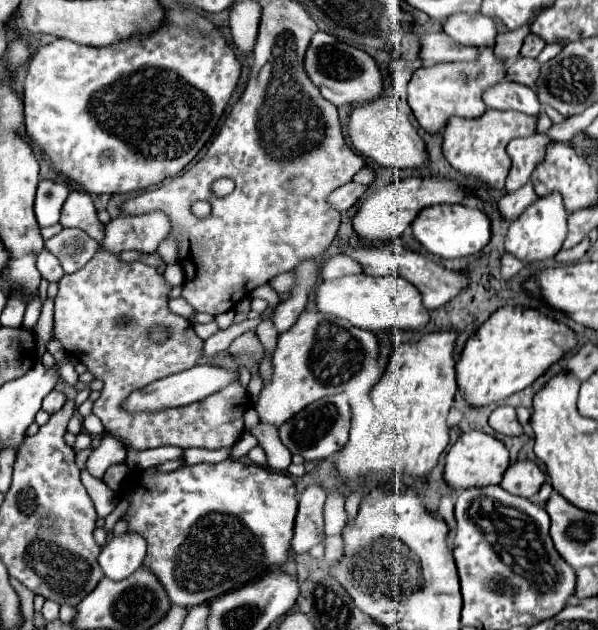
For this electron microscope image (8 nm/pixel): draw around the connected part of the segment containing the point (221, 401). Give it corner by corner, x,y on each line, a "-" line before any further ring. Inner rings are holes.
98,250
96,256
82,270
64,274
60,280
54,300
56,338
62,342
70,356
76,356
88,368
88,372
104,382
100,398
94,402
94,414
102,420
108,432
126,440
132,448
230,448
244,432
246,412
232,408
250,404
248,388
242,386
238,380
214,392
206,400
180,408
168,408
162,412
140,416
130,416
120,408
120,402
126,400
130,392
164,376
192,368
202,358
204,340
198,338
190,320
170,312
168,290
170,284
156,268
144,262
122,264
118,256
-
122,316
130,318
126,326
118,326
118,320
-
156,324
170,328
170,338
164,344
154,344
148,338
148,328

